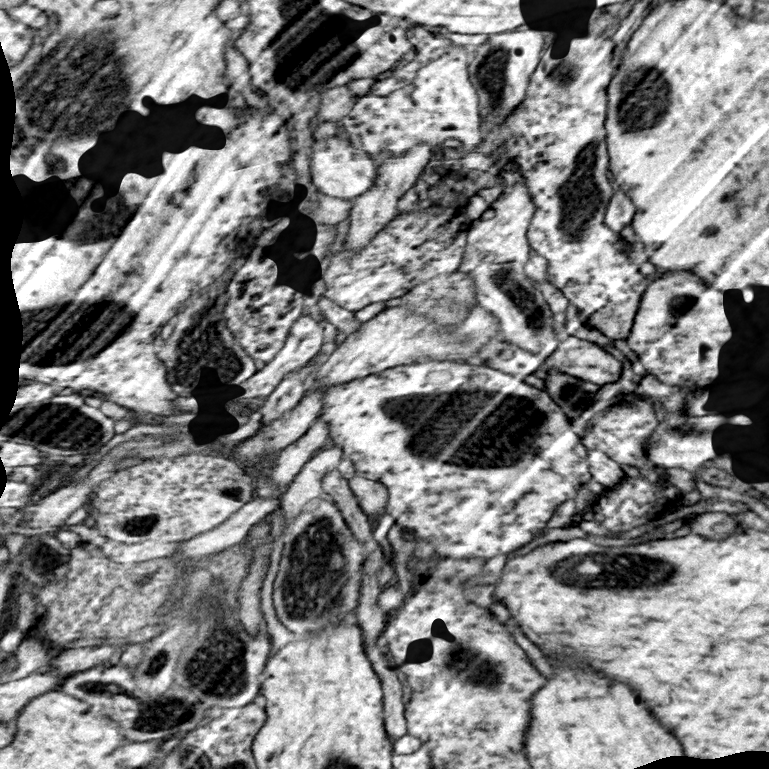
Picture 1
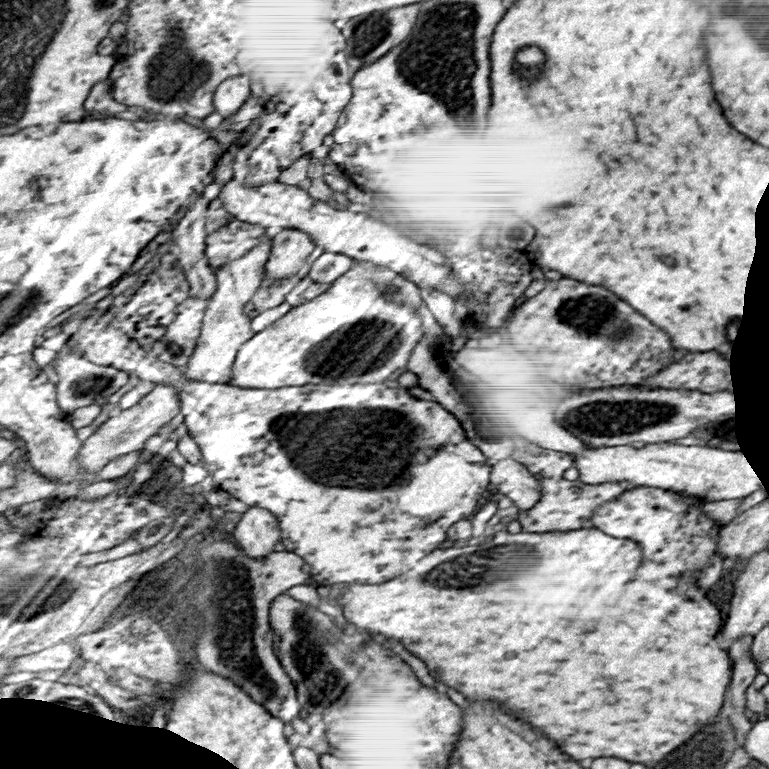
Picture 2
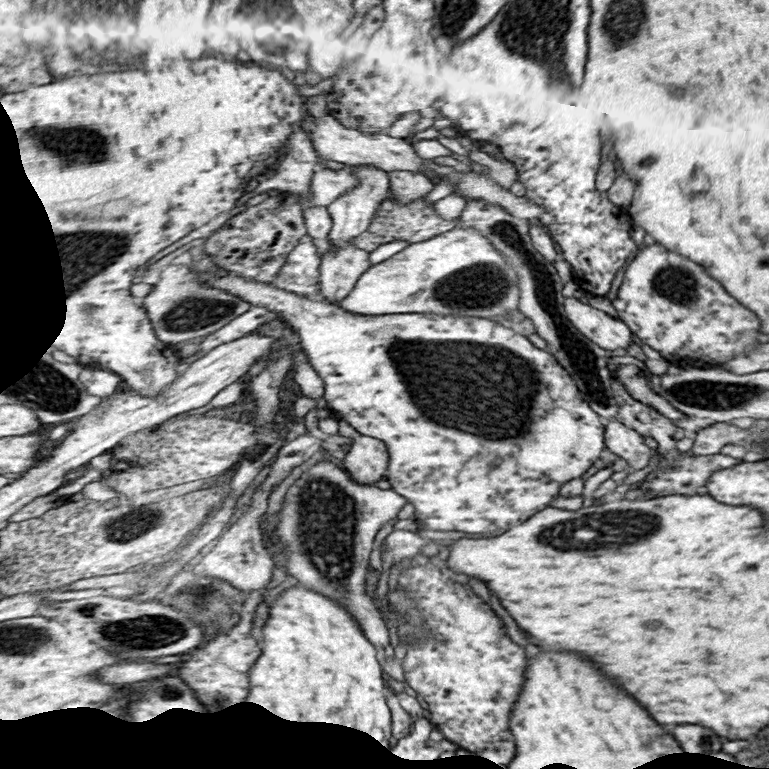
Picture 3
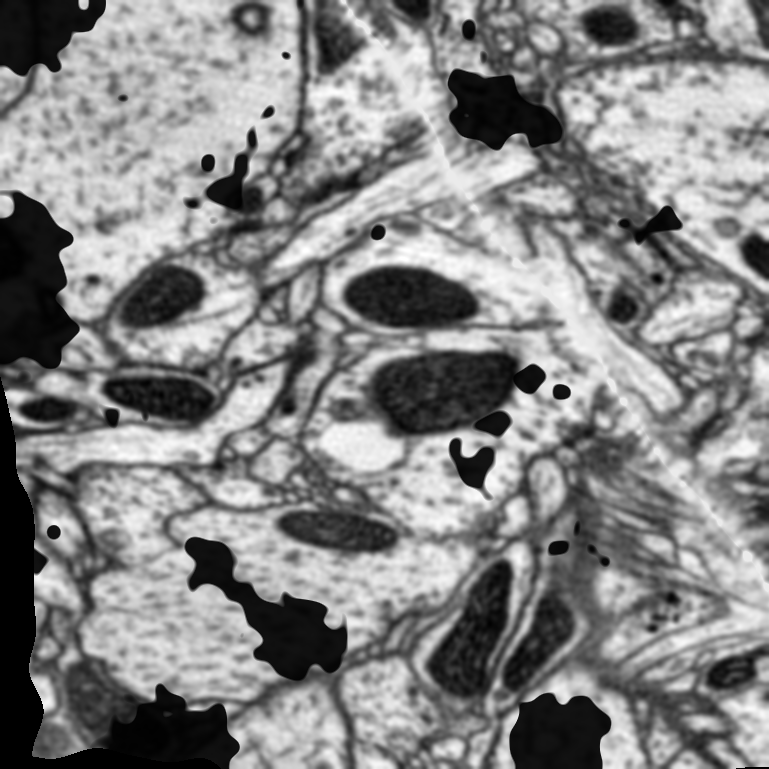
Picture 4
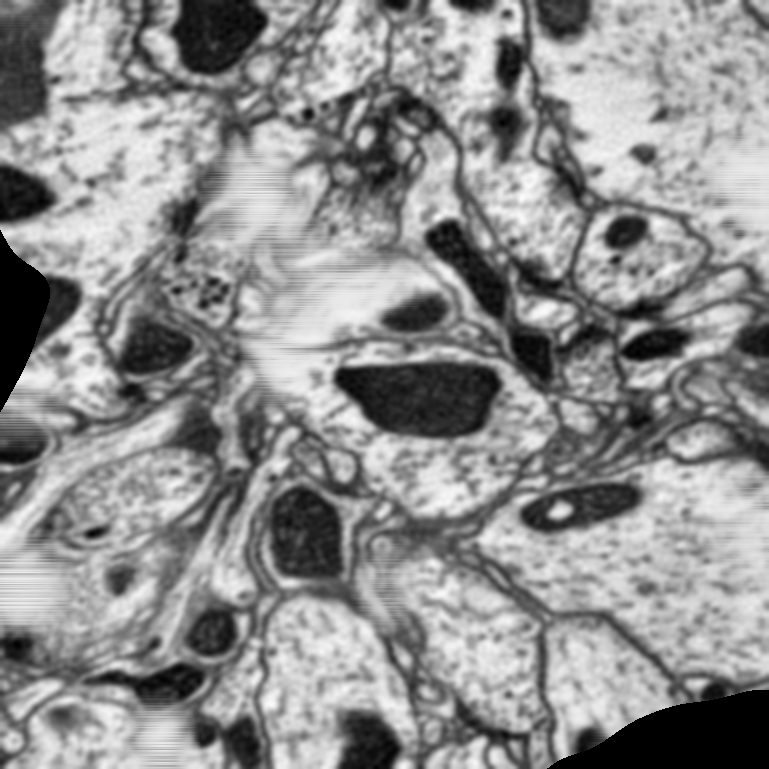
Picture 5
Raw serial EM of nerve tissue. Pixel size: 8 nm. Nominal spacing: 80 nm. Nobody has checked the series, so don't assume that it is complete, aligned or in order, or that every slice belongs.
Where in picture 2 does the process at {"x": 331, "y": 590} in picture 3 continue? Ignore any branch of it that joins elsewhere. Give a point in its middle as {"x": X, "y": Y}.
{"x": 236, "y": 595}

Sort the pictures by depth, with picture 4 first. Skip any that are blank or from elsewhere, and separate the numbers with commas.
4, 2, 3, 5, 1

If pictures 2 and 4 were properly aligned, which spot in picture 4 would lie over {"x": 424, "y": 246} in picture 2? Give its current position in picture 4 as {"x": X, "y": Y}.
{"x": 339, "y": 206}

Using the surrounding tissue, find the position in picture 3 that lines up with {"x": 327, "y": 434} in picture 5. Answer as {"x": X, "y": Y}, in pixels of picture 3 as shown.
{"x": 363, "y": 415}

